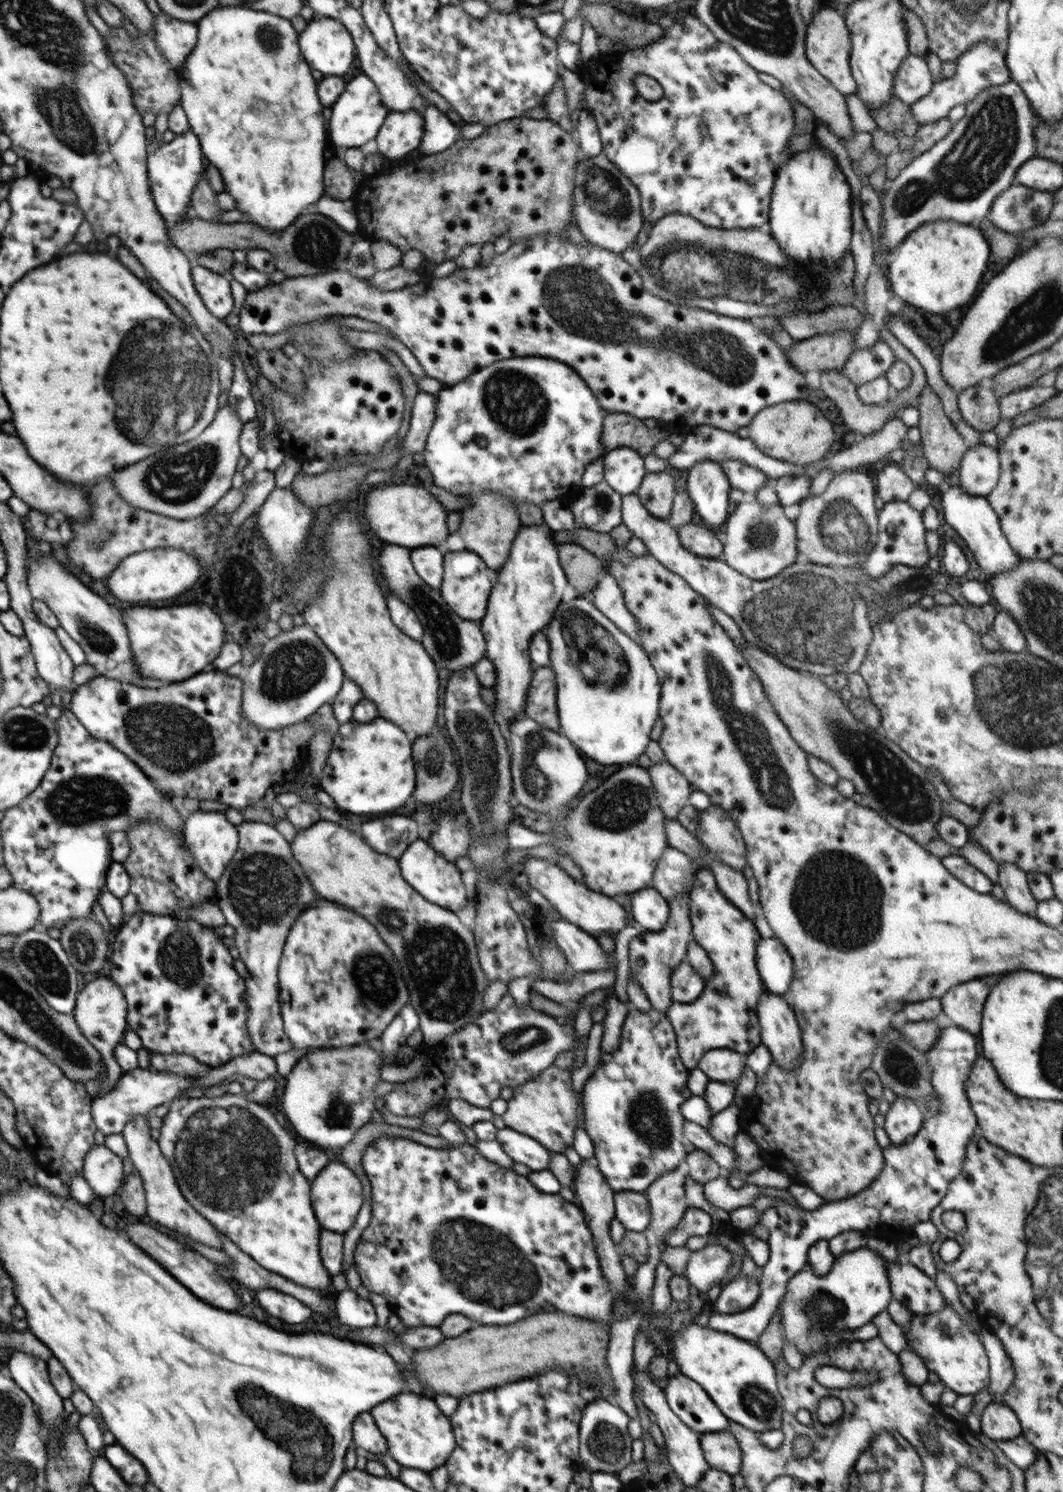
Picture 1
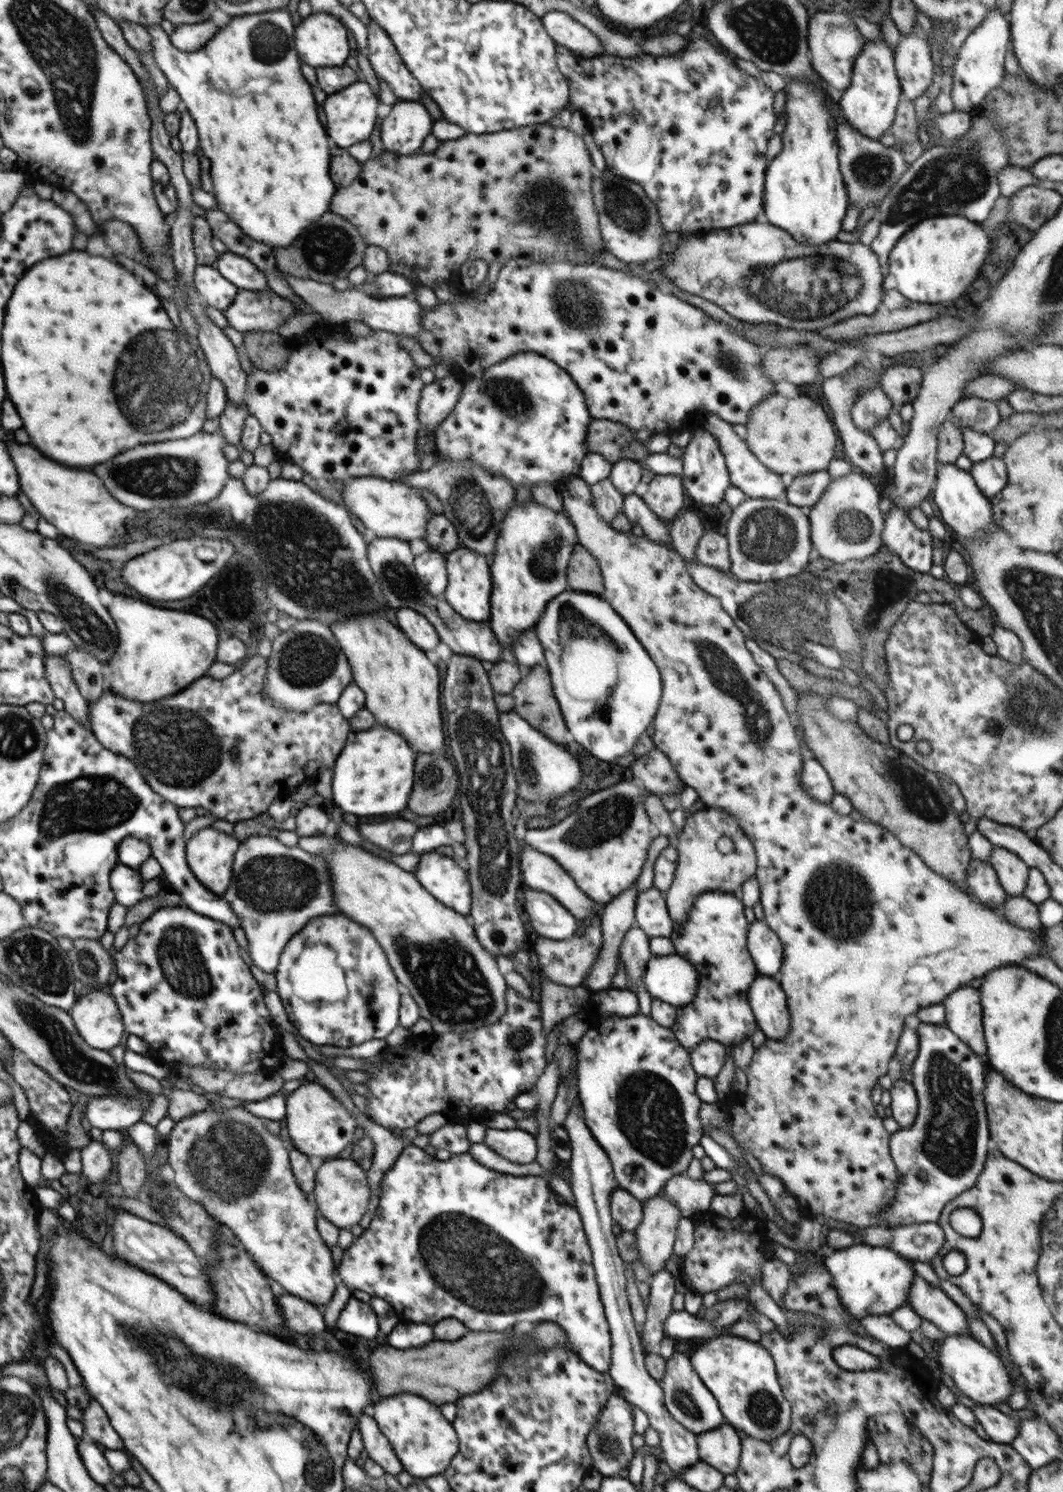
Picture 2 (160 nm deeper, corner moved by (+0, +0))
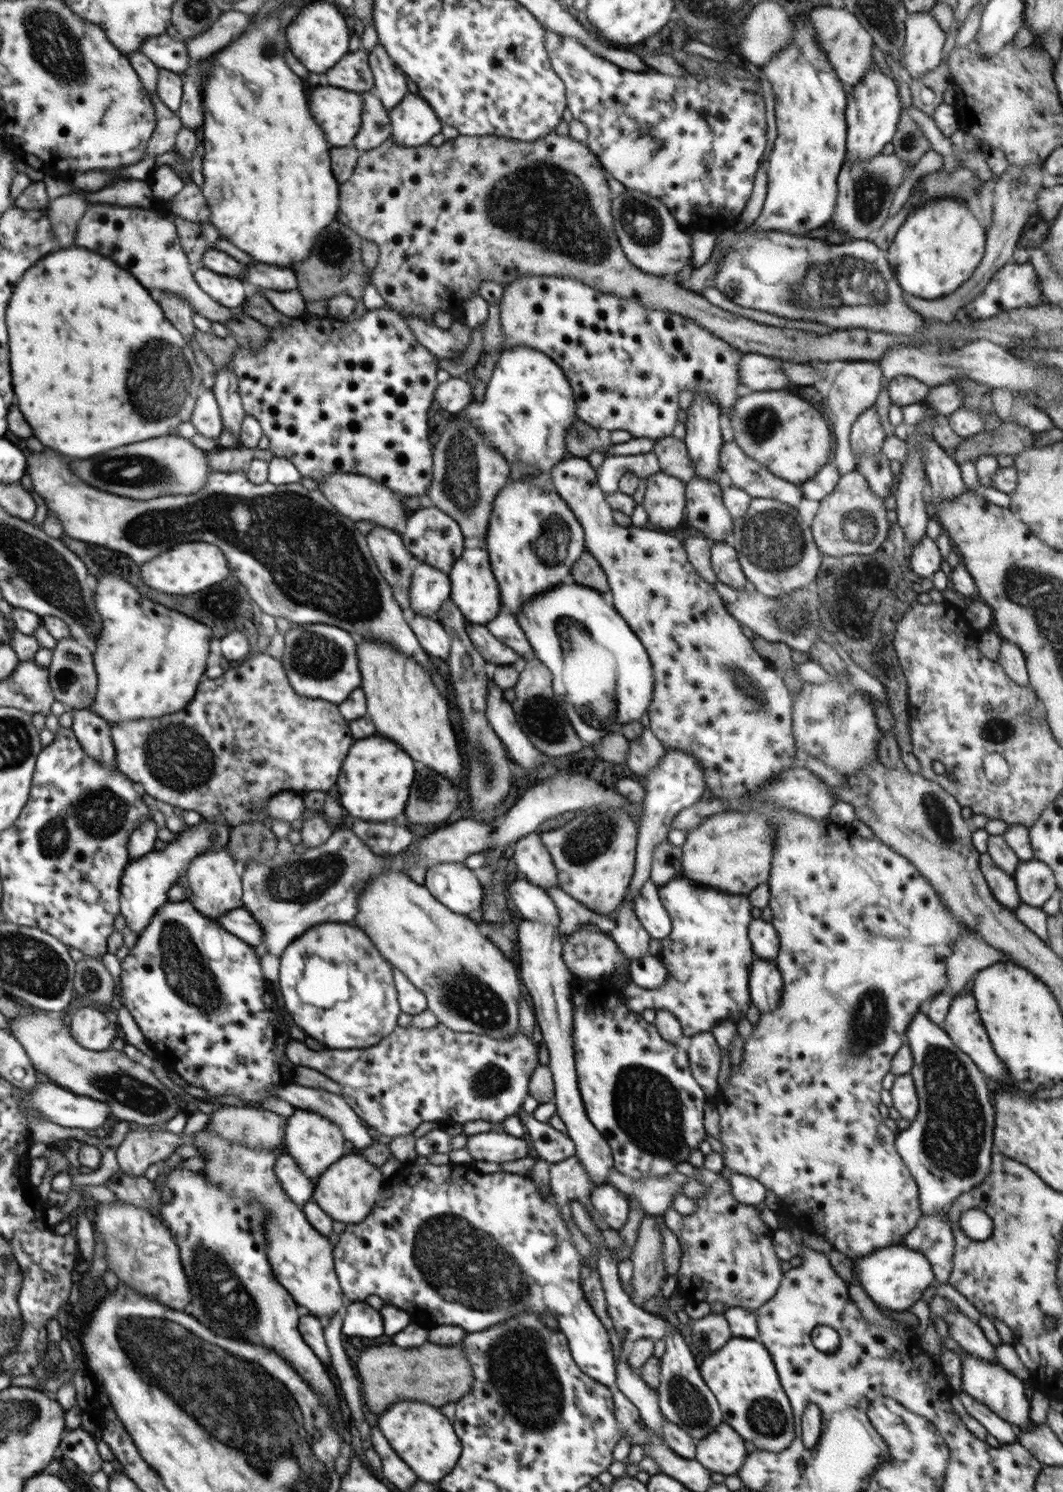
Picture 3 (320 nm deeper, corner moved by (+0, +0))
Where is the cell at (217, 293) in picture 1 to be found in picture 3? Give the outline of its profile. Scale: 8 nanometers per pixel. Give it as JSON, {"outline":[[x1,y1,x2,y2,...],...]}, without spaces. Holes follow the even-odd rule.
{"outline":[[205,267,194,272,192,276,194,276,196,284,208,296,211,296,226,308,240,307,247,300,250,293,249,289,240,280,214,273]]}

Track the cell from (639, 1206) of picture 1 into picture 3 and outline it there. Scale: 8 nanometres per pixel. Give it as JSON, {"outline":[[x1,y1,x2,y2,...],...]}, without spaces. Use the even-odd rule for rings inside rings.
{"outline":[[604,1184,591,1191,592,1206,603,1216,603,1220,613,1230,619,1231,626,1224,630,1206,629,1198,620,1193,616,1186]]}

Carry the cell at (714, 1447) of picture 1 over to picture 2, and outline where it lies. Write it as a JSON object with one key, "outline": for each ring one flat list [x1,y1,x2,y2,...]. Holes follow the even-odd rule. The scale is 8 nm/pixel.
{"outline":[[722,1423,714,1430,697,1435,699,1460,722,1474,735,1474,741,1457,741,1439,735,1428]]}

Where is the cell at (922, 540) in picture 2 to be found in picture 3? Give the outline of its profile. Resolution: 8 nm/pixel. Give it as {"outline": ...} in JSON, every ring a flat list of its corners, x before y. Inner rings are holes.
{"outline":[[925,535,913,546,909,557,909,567,915,576,923,577,927,581,936,571,941,570,942,561,943,558,935,540]]}

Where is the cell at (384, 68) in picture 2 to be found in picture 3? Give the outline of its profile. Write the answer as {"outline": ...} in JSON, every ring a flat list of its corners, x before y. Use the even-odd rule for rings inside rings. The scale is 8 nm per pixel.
{"outline":[[379,42,369,53,369,67,383,105,388,110,398,106,409,93,408,82]]}

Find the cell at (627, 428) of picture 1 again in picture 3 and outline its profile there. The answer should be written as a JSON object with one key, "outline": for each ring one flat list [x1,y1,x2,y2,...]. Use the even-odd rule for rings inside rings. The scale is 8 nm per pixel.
{"outline":[[576,419,567,430,565,447,570,456,574,457,587,457,592,451,602,451,609,455,609,449,606,450,598,438,598,429,580,419]]}

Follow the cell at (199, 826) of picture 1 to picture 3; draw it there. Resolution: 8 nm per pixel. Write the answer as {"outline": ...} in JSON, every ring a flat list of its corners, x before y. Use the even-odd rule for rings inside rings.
{"outline":[[226,847,217,850,205,850,202,854,197,854,188,865,187,879,189,889,192,890,189,901,200,913,216,922,223,914,244,907,242,895,243,886,240,867,232,858]]}

